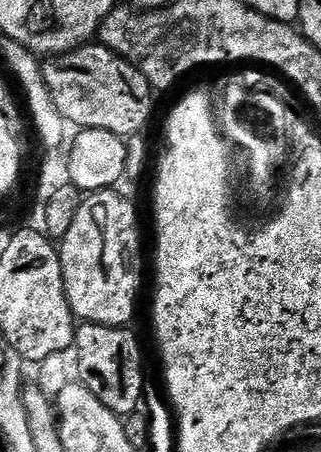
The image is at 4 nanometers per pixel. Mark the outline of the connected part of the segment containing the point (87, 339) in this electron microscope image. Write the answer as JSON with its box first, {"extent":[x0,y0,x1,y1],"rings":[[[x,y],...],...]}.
{"extent":[75,323,145,415],"rings":[[[81,323],[76,326],[75,329],[75,350],[77,349],[77,369],[81,372],[80,380],[83,384],[99,398],[103,407],[109,408],[113,413],[118,415],[128,415],[130,413],[138,412],[139,406],[137,405],[141,401],[141,392],[145,389],[145,369],[141,366],[141,345],[137,342],[137,337],[132,333],[132,328],[118,327],[115,325],[91,325],[88,323]]]}

